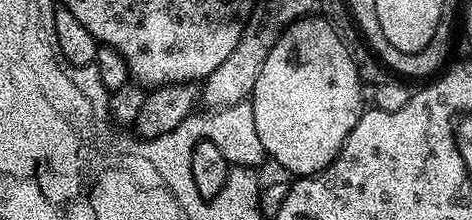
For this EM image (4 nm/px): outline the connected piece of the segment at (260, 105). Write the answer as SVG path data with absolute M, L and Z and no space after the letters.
M303 17L296 23L291 23L282 36L276 41L276 45L272 45L272 53L268 53L268 61L264 61L264 69L260 69L260 77L256 77L256 85L254 93L249 100L252 107L252 113L255 114L256 131L259 133L260 142L263 146L265 154L270 159L274 158L280 166L286 171L291 171L291 176L301 177L303 175L315 175L316 172L322 171L332 162L340 153L340 149L344 145L344 141L348 137L348 133L352 133L352 129L360 121L364 110L364 100L362 98L362 89L364 80L358 74L358 64L355 63L350 55L350 48L342 41L341 35L330 26L325 18Z

